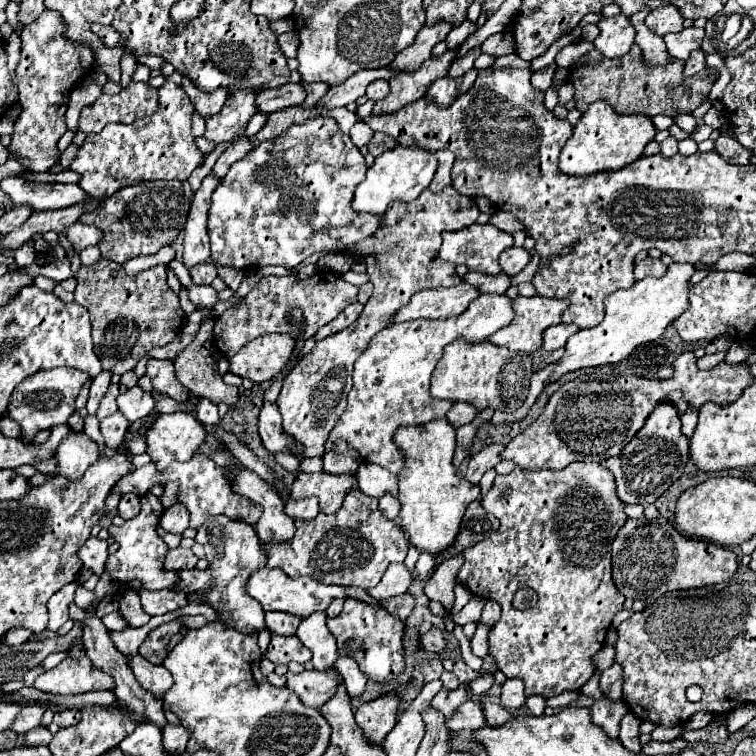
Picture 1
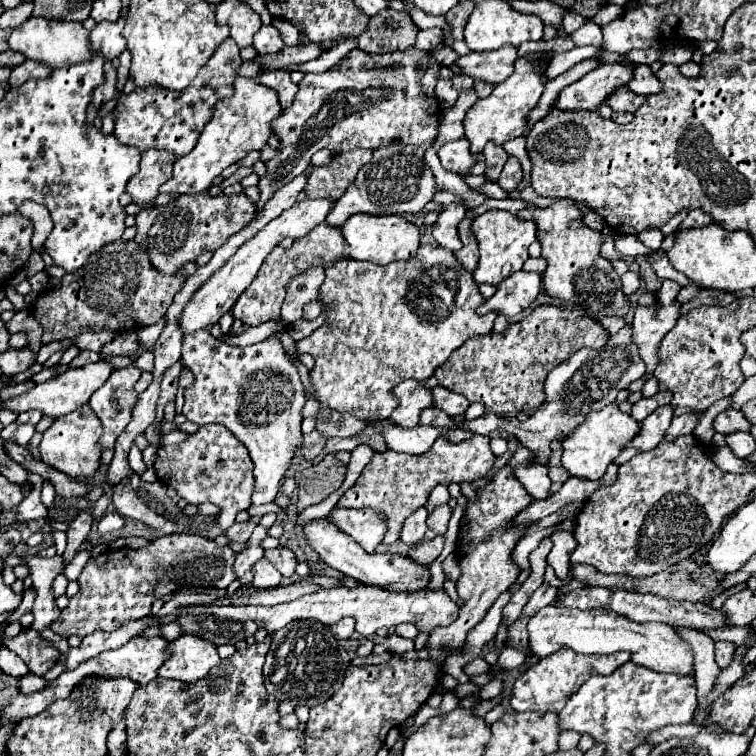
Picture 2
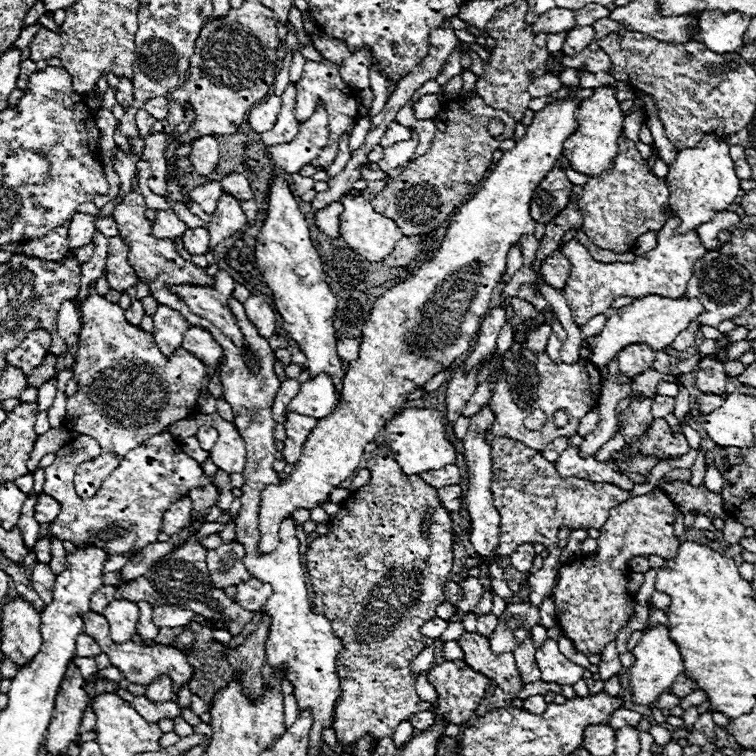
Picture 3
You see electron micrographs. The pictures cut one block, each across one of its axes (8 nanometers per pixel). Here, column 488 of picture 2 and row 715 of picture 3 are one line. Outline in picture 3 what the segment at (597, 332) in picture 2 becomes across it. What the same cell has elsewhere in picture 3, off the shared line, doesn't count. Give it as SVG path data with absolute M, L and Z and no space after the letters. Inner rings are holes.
M378 454L378 456L372 456L366 464L366 468L370 470L370 482L360 486L352 496L348 496L342 504L340 504L340 510L336 512L334 518L330 518L328 522L328 536L318 536L308 552L306 552L306 568L308 568L308 574L310 574L310 584L314 588L314 612L316 614L322 614L330 620L332 624L332 630L334 634L342 640L344 648L338 656L338 666L336 666L336 672L340 676L340 696L336 700L336 708L334 708L334 732L336 732L336 738L340 744L356 744L364 734L372 734L376 740L382 740L386 736L392 736L396 726L404 720L408 720L412 714L416 712L424 712L424 710L430 710L432 704L430 702L424 702L420 700L420 696L416 694L414 690L414 674L410 670L410 664L414 662L414 658L424 650L424 636L420 634L420 626L424 626L428 620L432 620L436 616L436 606L446 602L446 596L444 596L444 586L446 586L446 580L448 580L448 572L452 570L452 520L448 516L448 510L438 502L438 494L436 494L436 488L428 486L426 482L420 480L420 476L416 474L404 474L402 468L398 466L398 462L388 456L388 454Z

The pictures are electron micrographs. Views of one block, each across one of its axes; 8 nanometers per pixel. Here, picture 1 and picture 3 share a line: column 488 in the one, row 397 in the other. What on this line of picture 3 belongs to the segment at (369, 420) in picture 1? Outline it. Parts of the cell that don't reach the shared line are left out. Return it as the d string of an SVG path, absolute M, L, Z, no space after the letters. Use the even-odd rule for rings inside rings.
M318 374L314 380L302 384L300 392L288 404L290 412L300 412L304 416L326 418L336 406L334 384L326 374Z

